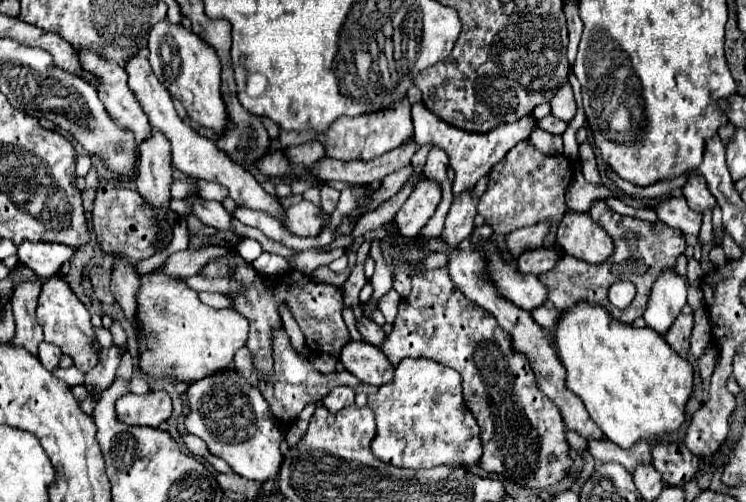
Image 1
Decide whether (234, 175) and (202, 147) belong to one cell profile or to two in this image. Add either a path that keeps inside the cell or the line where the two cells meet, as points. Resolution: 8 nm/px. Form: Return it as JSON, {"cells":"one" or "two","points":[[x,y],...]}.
{"cells":"one","points":[[217,164]]}

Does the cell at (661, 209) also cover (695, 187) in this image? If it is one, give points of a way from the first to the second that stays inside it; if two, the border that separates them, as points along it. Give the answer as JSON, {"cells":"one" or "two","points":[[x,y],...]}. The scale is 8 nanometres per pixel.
{"cells":"two","points":[[683,195],[684,198],[686,198],[687,200],[688,206],[690,206],[692,210],[695,210],[696,212],[703,214]]}

